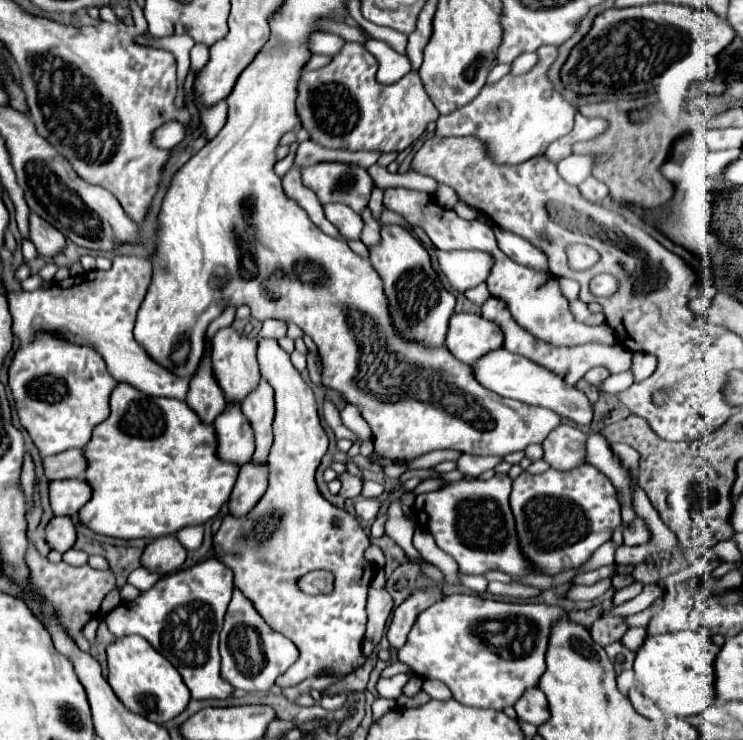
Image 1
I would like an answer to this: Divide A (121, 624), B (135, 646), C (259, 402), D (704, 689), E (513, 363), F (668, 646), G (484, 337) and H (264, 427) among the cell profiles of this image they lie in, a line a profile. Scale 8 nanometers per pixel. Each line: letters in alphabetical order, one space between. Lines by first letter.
A
B
C H
D F
E
G

